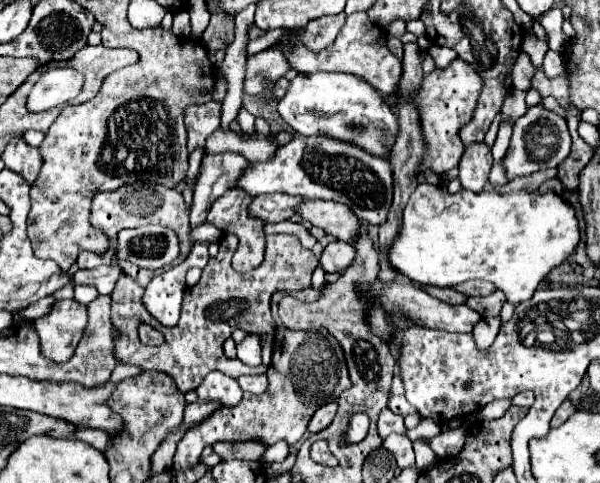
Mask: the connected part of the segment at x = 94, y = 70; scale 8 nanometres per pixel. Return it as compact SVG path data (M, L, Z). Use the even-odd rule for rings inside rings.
M102 43L94 47L92 45L84 47L82 51L78 51L78 55L74 55L74 59L62 63L84 75L82 93L69 103L79 105L84 101L90 101L100 91L100 85L106 75L122 67L134 65L136 61L138 61L138 53L134 49L108 49Z

